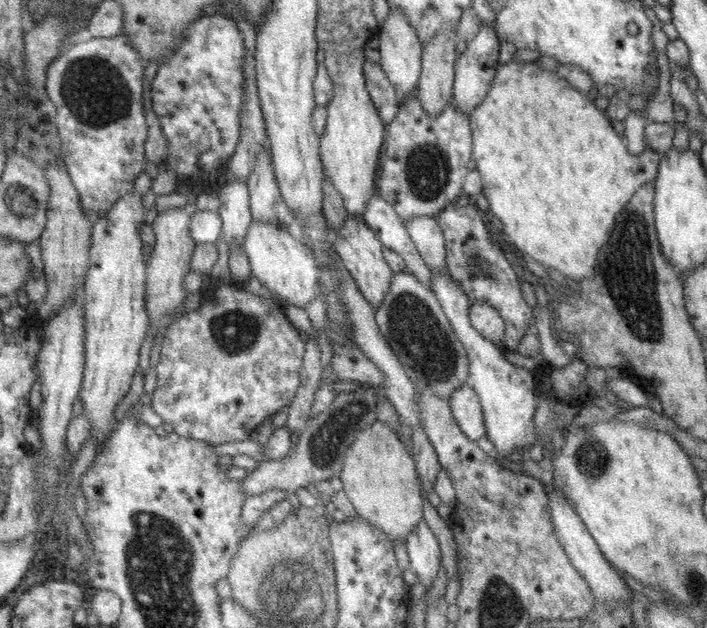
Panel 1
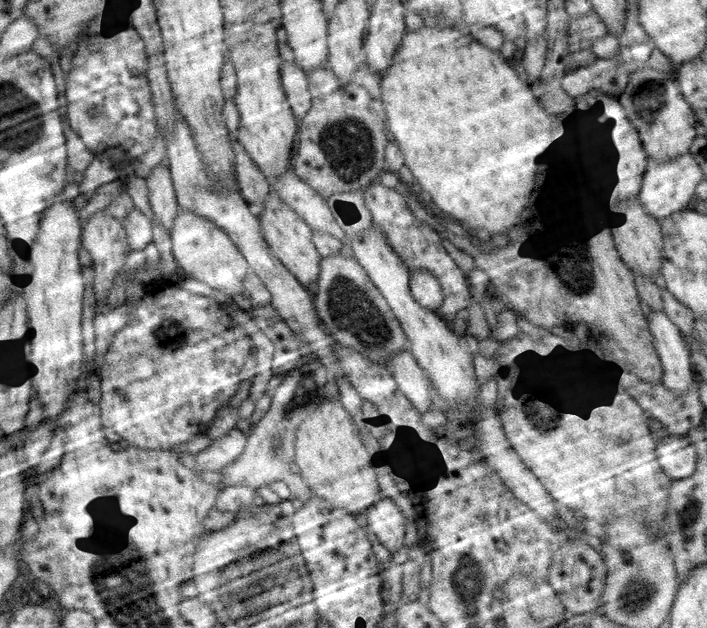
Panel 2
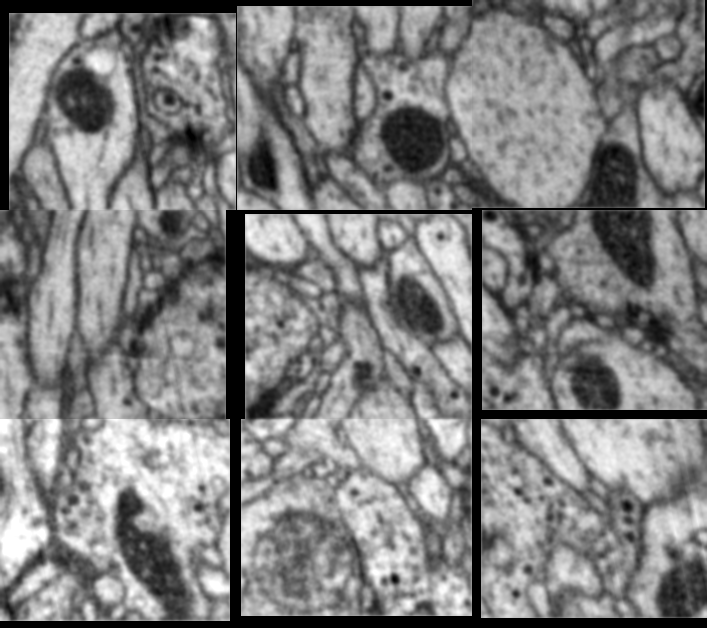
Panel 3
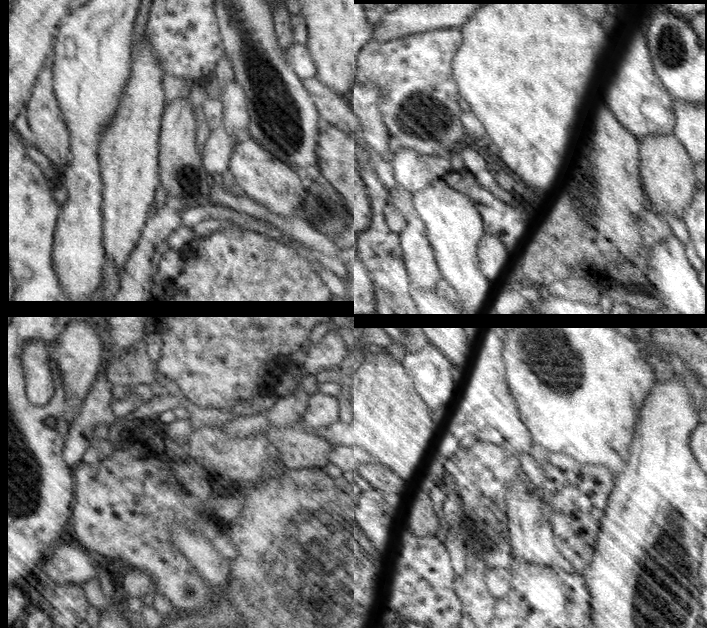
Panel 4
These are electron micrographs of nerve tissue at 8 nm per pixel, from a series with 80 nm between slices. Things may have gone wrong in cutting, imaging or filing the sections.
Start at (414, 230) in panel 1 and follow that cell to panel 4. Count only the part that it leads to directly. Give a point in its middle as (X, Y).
(414, 171)

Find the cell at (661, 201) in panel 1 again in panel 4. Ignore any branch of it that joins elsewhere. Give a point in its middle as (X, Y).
(631, 90)

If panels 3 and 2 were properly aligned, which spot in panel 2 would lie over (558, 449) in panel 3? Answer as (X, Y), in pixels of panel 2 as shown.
(506, 460)

